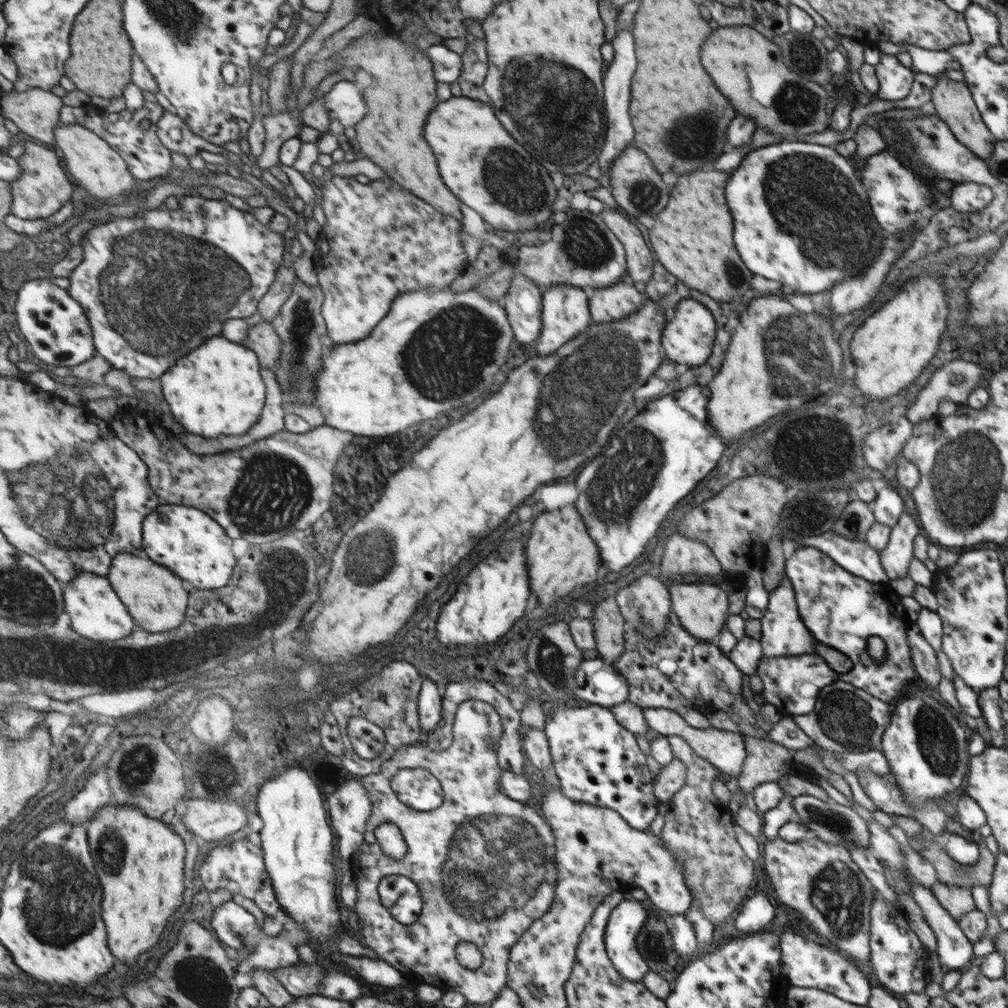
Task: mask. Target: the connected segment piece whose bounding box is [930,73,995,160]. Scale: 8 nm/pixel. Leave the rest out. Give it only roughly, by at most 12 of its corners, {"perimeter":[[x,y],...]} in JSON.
{"perimeter":[[937,74],[935,114],[975,156],[993,154],[995,140],[973,106],[973,94]]}

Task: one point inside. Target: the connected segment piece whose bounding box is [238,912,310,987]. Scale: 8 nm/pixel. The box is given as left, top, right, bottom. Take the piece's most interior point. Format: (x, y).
(272, 953)

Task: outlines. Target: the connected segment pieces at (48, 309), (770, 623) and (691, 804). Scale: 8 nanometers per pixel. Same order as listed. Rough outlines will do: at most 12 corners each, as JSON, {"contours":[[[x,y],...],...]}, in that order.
{"contours":[[[51,279],[23,283],[18,328],[39,360],[96,356],[86,309]],[[789,580],[759,619],[761,658],[817,653],[837,673],[851,660],[801,624]],[[666,739],[686,779],[659,836],[692,900],[719,924],[747,896],[753,864],[711,794],[717,770]]]}

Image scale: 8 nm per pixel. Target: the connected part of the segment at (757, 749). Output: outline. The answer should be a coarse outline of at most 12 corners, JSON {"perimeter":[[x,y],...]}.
{"perimeter":[[742,735],[737,775],[745,796],[787,772],[791,750]]}

